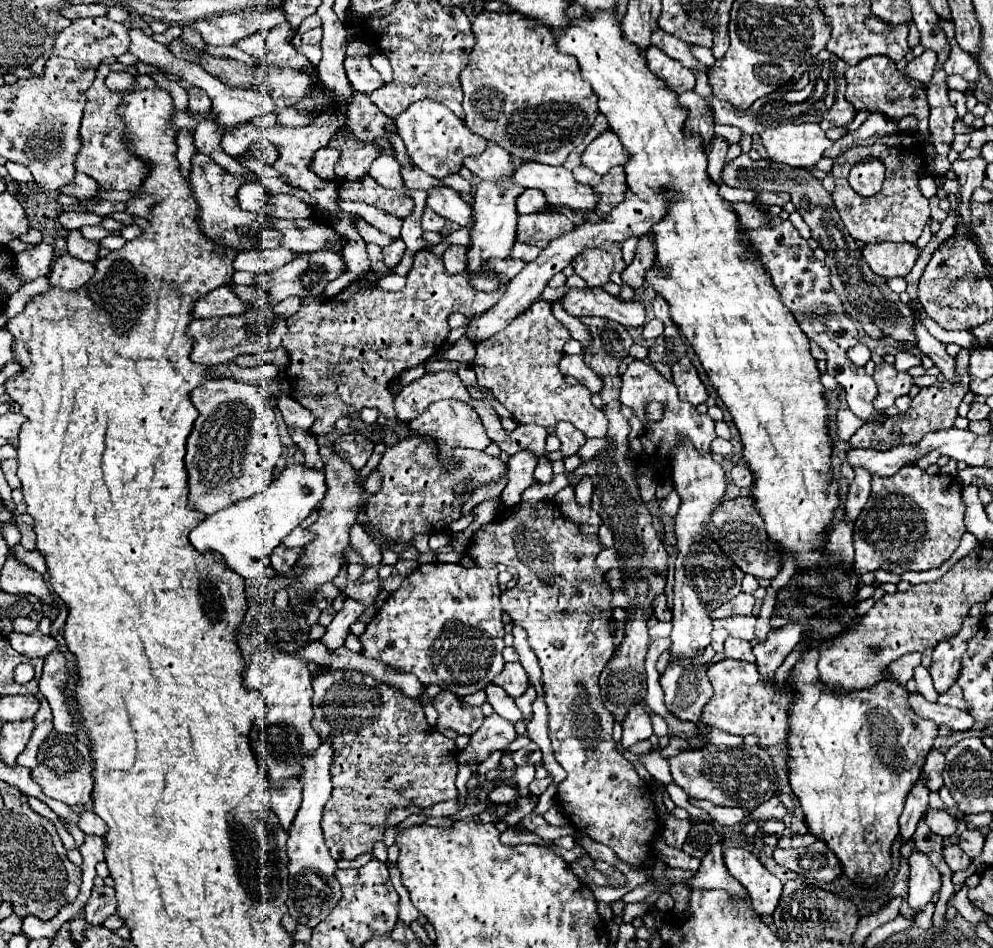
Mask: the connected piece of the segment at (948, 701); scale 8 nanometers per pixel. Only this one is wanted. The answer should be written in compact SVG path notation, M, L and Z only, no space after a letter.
M954 685L954 689L950 689L948 693L942 693L942 695L938 697L938 701L944 703L944 705L948 705L948 707L958 707L958 709L962 709L962 711L968 711L968 709L970 709L970 705L964 701L962 691L960 691L958 685Z

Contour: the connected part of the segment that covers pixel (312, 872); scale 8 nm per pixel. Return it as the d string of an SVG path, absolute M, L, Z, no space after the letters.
M322 741L320 747L302 761L302 805L288 829L290 839L288 839L288 885L290 885L290 897L288 897L288 913L290 917L296 919L296 923L316 927L322 919L330 915L334 905L342 897L342 889L334 877L336 871L336 861L330 857L328 847L324 843L320 819L324 813L324 805L330 799L332 793L332 783L330 783L330 765L332 765L332 745L330 741Z

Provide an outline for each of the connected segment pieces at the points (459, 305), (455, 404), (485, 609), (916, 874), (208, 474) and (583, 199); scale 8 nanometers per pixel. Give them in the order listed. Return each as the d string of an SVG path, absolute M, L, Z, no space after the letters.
M424 249L416 253L412 271L408 273L408 283L402 291L384 291L368 279L356 279L336 297L322 301L316 301L316 297L302 299L298 313L294 317L288 317L286 321L288 333L282 339L282 347L288 351L290 359L290 365L286 365L286 379L290 383L292 397L300 405L310 409L316 417L310 433L314 437L328 435L334 431L334 423L342 415L362 411L364 407L374 407L386 419L396 421L394 397L388 391L388 383L400 377L402 371L416 367L436 355L436 351L442 347L450 333L450 313L458 311L470 317L474 313L490 309L490 305L496 305L498 297L502 297L502 289L496 289L494 293L480 293L478 289L474 289L474 285L470 285L470 277L466 277L466 271L458 275L448 275L444 271L442 257Z
M436 401L434 405L430 405L420 417L416 417L414 421L408 423L408 433L410 435L424 435L436 441L438 445L438 459L442 463L442 469L456 469L458 463L452 459L452 451L456 447L470 447L470 449L478 449L484 451L490 445L490 439L486 437L486 431L482 429L482 421L476 415L476 411L468 405L468 403L460 403L460 401Z
M422 565L402 581L402 587L384 601L376 617L360 637L364 657L388 663L394 669L416 675L424 685L438 685L458 697L484 689L504 669L504 623L498 589L498 569L466 569L462 565Z
M916 847L908 857L908 865L910 865L910 889L906 901L914 911L922 911L942 885L940 873L930 863L930 859Z
M210 379L190 393L192 405L198 409L198 419L186 441L186 473L188 473L188 505L204 515L214 515L220 509L234 505L234 501L254 497L274 481L274 467L282 453L274 409L268 403L266 387L248 385L234 379Z
M522 163L516 167L514 179L522 185L522 187L530 187L530 189L540 189L546 195L548 205L562 205L568 207L572 211L594 211L598 205L598 195L584 183L576 181L574 175L564 169L564 167L550 167L550 165L542 165L542 163Z

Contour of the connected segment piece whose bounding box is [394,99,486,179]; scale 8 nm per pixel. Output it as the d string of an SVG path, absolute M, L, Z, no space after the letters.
M416 101L396 119L398 135L402 137L406 151L416 167L426 171L432 177L444 179L450 173L456 173L462 167L464 157L480 155L486 149L486 139L470 133L470 129L442 103L436 101Z

